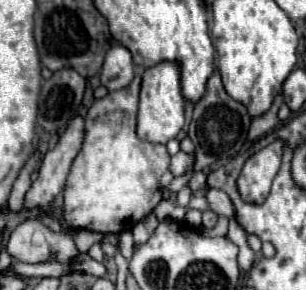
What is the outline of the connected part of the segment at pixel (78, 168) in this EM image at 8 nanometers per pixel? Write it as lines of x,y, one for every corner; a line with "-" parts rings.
141,73
119,91
97,99
85,123
83,149
73,161
67,185
63,217
73,229
97,233
121,233
147,217
161,201
161,175
169,169
165,145
141,141
135,133

